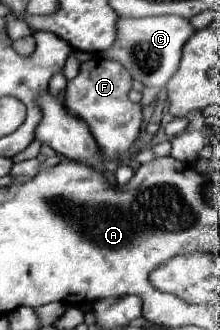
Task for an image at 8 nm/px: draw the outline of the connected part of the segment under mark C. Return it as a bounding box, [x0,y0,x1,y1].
[101,16,195,88]

